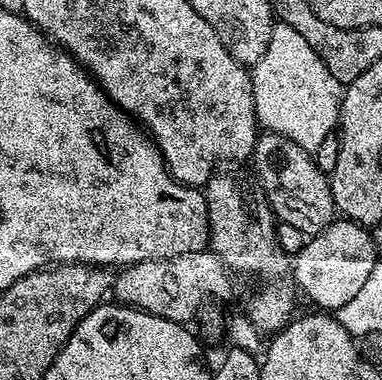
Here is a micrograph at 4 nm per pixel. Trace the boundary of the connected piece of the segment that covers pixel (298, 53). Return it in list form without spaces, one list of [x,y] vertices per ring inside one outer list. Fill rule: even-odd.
[[[276,23],[269,38],[269,50],[265,50],[265,54],[253,65],[250,74],[253,82],[255,118],[266,131],[281,134],[312,154],[317,150],[317,146],[321,146],[321,142],[325,142],[327,136],[336,131],[344,85],[340,84],[337,78],[333,78],[333,74],[329,74],[325,62],[316,54],[313,46],[309,46],[309,42],[305,42],[305,38],[301,38],[301,34],[293,30],[293,26]]]

